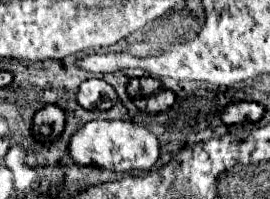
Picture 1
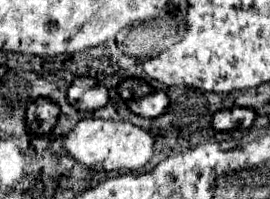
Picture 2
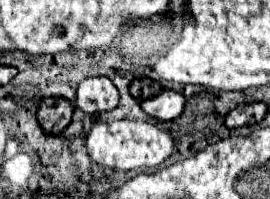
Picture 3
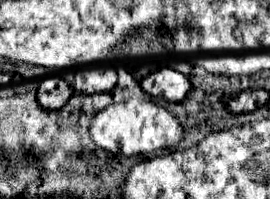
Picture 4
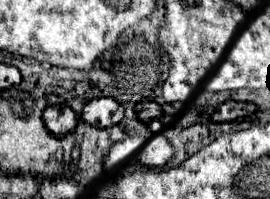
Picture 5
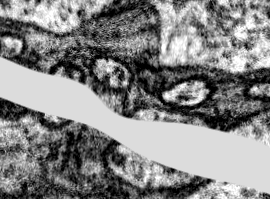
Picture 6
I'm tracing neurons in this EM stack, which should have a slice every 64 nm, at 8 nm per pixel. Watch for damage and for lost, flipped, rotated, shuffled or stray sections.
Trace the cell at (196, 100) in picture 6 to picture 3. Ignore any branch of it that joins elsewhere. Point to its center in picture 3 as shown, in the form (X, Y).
(169, 105)

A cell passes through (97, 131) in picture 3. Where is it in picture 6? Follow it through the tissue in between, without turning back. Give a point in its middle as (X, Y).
(148, 166)

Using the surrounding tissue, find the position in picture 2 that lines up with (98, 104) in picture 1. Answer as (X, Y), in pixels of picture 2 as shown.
(88, 103)

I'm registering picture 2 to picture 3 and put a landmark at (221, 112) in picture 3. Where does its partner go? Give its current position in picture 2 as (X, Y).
(211, 116)

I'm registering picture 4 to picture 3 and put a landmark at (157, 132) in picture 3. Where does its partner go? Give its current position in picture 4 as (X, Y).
(154, 111)

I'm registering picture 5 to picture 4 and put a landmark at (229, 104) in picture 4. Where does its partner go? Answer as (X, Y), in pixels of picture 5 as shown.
(208, 116)

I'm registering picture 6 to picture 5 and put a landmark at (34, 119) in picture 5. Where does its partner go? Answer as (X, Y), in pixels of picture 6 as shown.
(28, 120)

